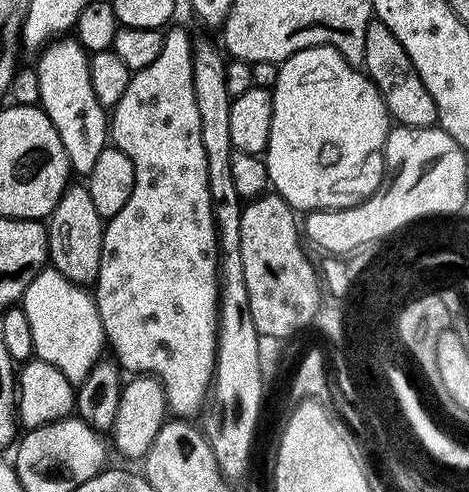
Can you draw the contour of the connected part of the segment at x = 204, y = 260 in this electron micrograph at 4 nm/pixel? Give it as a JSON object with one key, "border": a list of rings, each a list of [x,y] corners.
{"border":[[[176,27],[164,31],[164,51],[154,61],[154,65],[146,65],[146,69],[135,72],[126,85],[126,93],[122,93],[122,101],[110,111],[110,139],[114,146],[134,165],[134,193],[130,193],[130,201],[117,213],[113,219],[104,224],[102,237],[101,267],[94,282],[94,298],[96,308],[102,321],[102,329],[107,346],[112,347],[115,362],[125,372],[150,375],[164,386],[164,402],[168,404],[169,412],[176,417],[199,416],[206,400],[210,395],[210,388],[216,370],[216,332],[220,318],[220,273],[218,270],[218,248],[216,246],[216,226],[210,205],[210,189],[206,181],[206,149],[202,149],[202,121],[198,117],[196,94],[192,85],[192,64],[189,51],[191,40],[182,28]]]}

